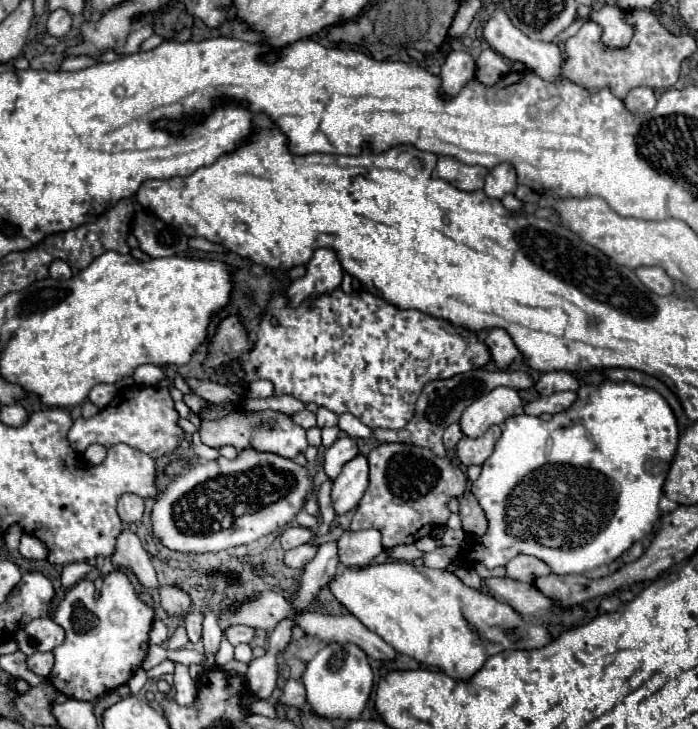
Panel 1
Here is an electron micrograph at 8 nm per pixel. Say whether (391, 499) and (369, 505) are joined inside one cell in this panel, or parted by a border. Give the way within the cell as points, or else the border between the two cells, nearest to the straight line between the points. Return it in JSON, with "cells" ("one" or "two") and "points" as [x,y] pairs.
{"cells":"one","points":[[379,503]]}

